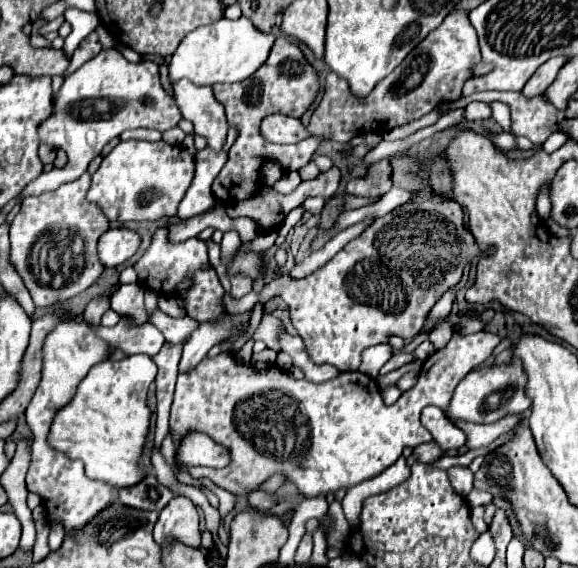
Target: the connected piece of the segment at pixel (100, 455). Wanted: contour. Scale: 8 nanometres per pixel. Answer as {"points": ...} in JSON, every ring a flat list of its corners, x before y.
{"points":[[129,355,121,361,105,361,93,365,79,383,73,399,55,413,47,435,49,445,65,453,69,459,83,461,89,479,105,481,117,487,139,483,145,477,145,473,139,471,137,461,143,451,143,443,149,429,149,415,151,415,147,407,147,389,155,381,155,375,157,375,157,365,147,355]]}

